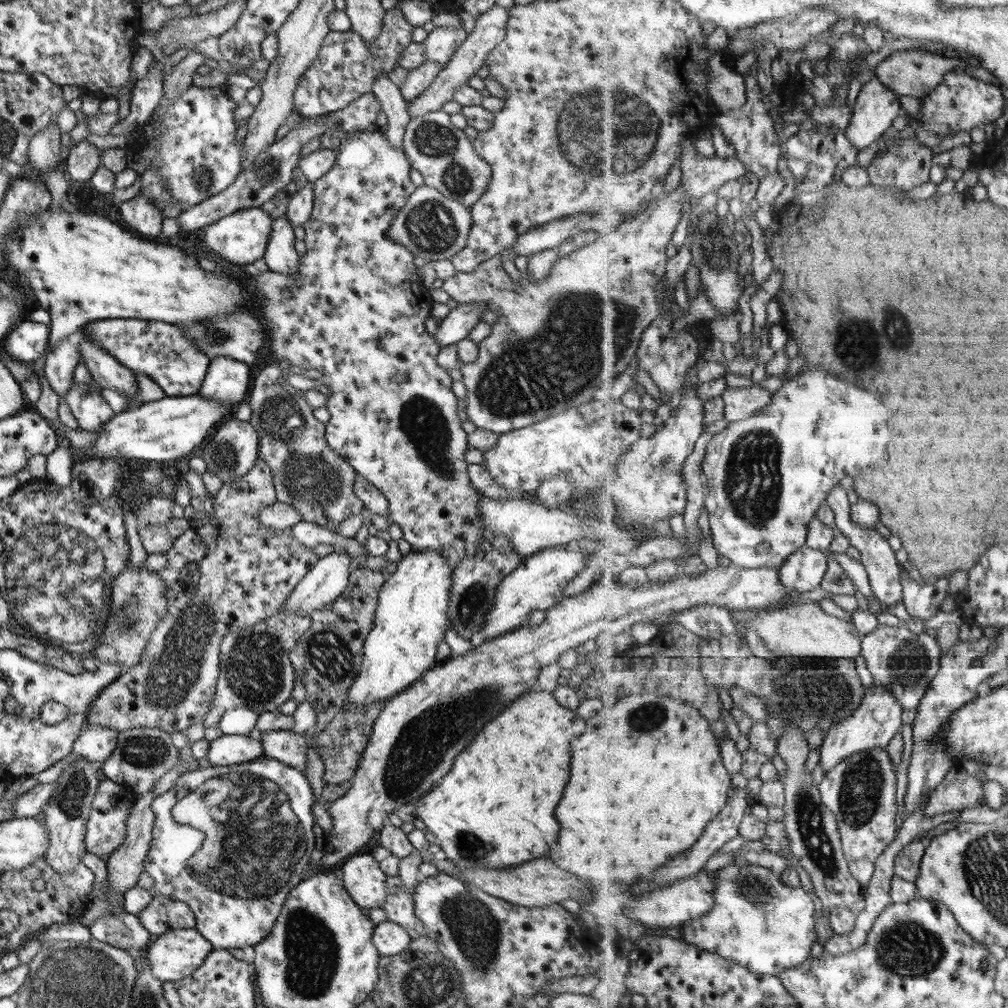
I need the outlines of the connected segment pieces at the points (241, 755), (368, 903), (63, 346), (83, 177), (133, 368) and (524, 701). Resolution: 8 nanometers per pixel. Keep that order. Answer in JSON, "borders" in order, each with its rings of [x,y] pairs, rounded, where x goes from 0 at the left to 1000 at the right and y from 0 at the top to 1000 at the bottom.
{"borders":[[[[220,728],[207,736],[203,752],[211,760],[225,760],[261,751],[260,738],[238,728]]],[[[356,846],[335,858],[340,879],[352,898],[358,902],[378,901],[383,892],[383,867],[367,846]]],[[[65,333],[46,351],[42,370],[60,398],[63,397],[71,380],[71,369],[77,361],[77,355],[78,344],[70,333]]],[[[80,138],[69,147],[65,157],[65,172],[70,179],[84,181],[99,164],[99,149],[86,138]]],[[[132,315],[93,317],[82,324],[93,341],[105,347],[133,372],[143,371],[154,378],[164,394],[188,393],[196,389],[206,364],[206,353],[186,337],[177,322]]],[[[528,683],[512,691],[507,698],[504,698],[495,707],[491,714],[487,714],[485,718],[479,720],[479,724],[469,732],[469,736],[455,750],[451,750],[451,760],[443,768],[440,768],[437,775],[428,781],[426,786],[423,786],[411,797],[412,812],[418,813],[424,823],[432,829],[432,836],[437,839],[443,853],[447,853],[447,856],[453,861],[462,861],[463,863],[468,861],[503,861],[511,859],[511,857],[517,857],[517,855],[523,855],[523,853],[529,853],[529,851],[535,851],[545,843],[545,839],[553,833],[553,825],[555,825],[549,804],[553,800],[553,794],[557,792],[557,782],[561,780],[563,770],[564,770],[564,736],[566,736],[566,732],[572,730],[570,726],[580,724],[579,713],[580,705],[566,705],[559,702],[552,696],[547,687],[539,687]]]]}

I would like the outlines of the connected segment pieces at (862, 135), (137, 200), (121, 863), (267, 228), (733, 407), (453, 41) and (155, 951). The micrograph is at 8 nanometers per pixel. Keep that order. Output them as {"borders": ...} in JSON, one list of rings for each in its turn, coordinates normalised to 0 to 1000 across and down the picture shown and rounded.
{"borders":[[[[867,75],[855,85],[841,113],[839,134],[853,149],[876,136],[894,109],[893,94],[872,80],[873,77]]],[[[136,191],[128,199],[115,202],[122,219],[136,230],[136,234],[146,238],[156,238],[160,235],[161,212],[144,193]]],[[[151,784],[142,788],[136,788],[136,793],[129,802],[130,806],[125,813],[124,831],[120,839],[113,843],[105,853],[105,871],[107,881],[113,883],[115,887],[122,887],[127,881],[134,879],[138,867],[143,863],[142,854],[147,844],[152,809],[149,806],[149,798],[152,792]]],[[[257,205],[231,209],[200,226],[201,246],[229,262],[249,263],[252,258],[261,254],[267,237],[267,230],[269,230],[269,221],[270,216]]],[[[723,384],[715,393],[719,401],[719,419],[737,417],[754,410],[766,400],[767,392],[753,384]]],[[[438,26],[438,28],[430,28],[424,34],[424,38],[419,41],[421,62],[436,63],[439,67],[453,47],[457,46],[462,36],[463,34],[458,27]]],[[[192,921],[152,930],[144,939],[150,967],[156,973],[178,973],[192,964],[212,941]]]]}

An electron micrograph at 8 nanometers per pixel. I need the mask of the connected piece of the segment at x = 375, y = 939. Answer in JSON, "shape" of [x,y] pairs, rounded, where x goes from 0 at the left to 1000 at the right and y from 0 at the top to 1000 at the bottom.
{"shape":[[[386,914],[371,919],[368,927],[368,937],[372,938],[375,948],[396,946],[404,939],[407,933],[400,920]]]}

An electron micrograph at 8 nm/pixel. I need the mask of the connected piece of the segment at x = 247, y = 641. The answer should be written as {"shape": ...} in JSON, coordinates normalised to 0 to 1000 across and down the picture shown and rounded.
{"shape":[[[281,599],[273,609],[250,622],[239,621],[221,630],[217,642],[214,684],[210,690],[210,702],[204,711],[201,710],[202,722],[217,717],[224,704],[234,700],[244,700],[257,710],[272,706],[287,693],[292,680],[292,665],[285,648],[307,620],[308,612],[292,608],[287,611]]]}

